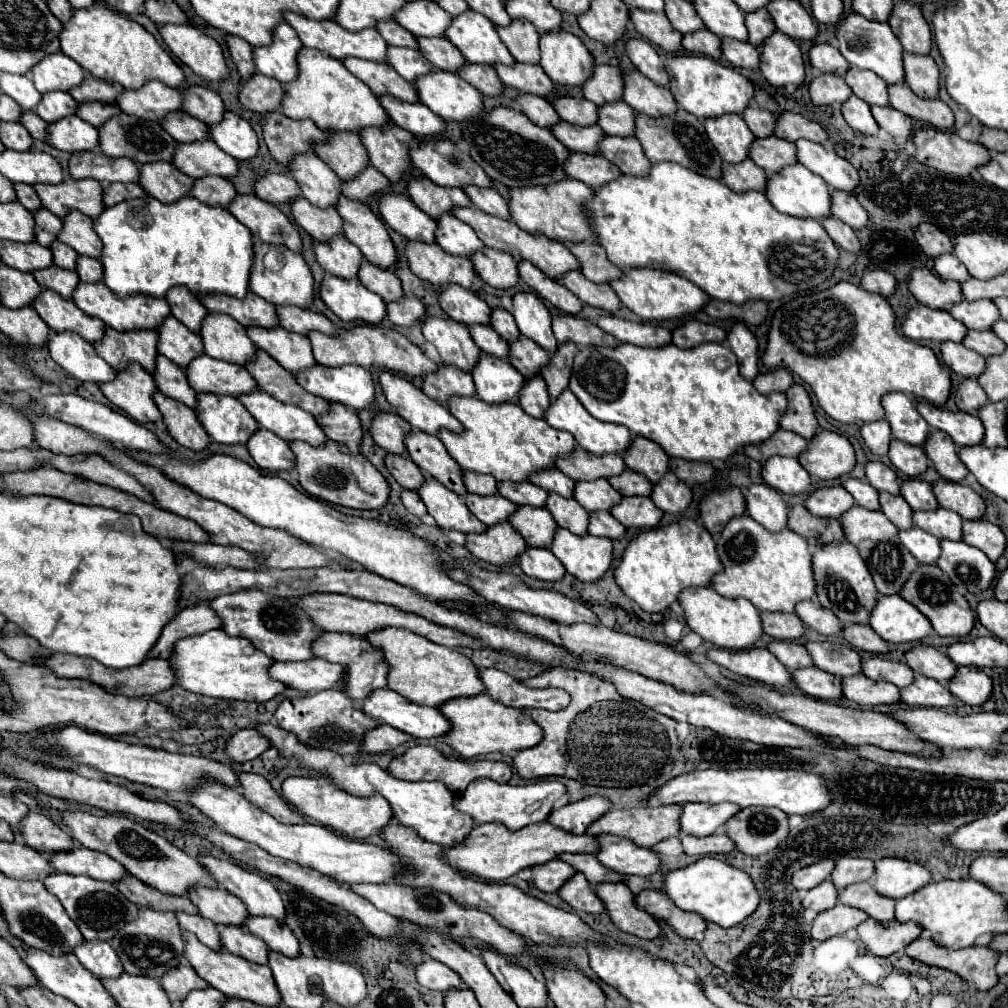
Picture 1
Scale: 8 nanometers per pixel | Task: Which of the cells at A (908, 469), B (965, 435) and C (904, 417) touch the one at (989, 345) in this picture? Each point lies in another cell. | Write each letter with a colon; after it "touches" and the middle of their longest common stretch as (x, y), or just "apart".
A: apart
B: apart
C: apart

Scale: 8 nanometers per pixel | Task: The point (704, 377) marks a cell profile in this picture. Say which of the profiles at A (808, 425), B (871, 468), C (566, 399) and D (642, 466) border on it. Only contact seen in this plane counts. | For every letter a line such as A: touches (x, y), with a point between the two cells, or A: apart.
A: touches (783, 409)
B: apart
C: touches (594, 416)
D: touches (655, 442)

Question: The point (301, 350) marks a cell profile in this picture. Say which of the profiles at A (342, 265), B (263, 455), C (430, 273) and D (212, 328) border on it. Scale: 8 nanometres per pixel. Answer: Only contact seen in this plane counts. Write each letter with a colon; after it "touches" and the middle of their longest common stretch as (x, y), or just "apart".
A: apart
B: apart
C: apart
D: touches (249, 339)

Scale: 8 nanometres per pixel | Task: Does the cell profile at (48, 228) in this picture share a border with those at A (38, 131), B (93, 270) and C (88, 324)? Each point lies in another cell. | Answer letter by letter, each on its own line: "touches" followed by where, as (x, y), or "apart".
A: apart
B: apart
C: apart

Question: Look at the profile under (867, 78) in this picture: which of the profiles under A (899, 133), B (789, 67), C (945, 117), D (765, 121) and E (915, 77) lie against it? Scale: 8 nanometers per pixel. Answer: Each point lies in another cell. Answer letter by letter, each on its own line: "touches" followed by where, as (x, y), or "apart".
A: touches (879, 105)
B: apart
C: touches (887, 94)
D: apart
E: apart

